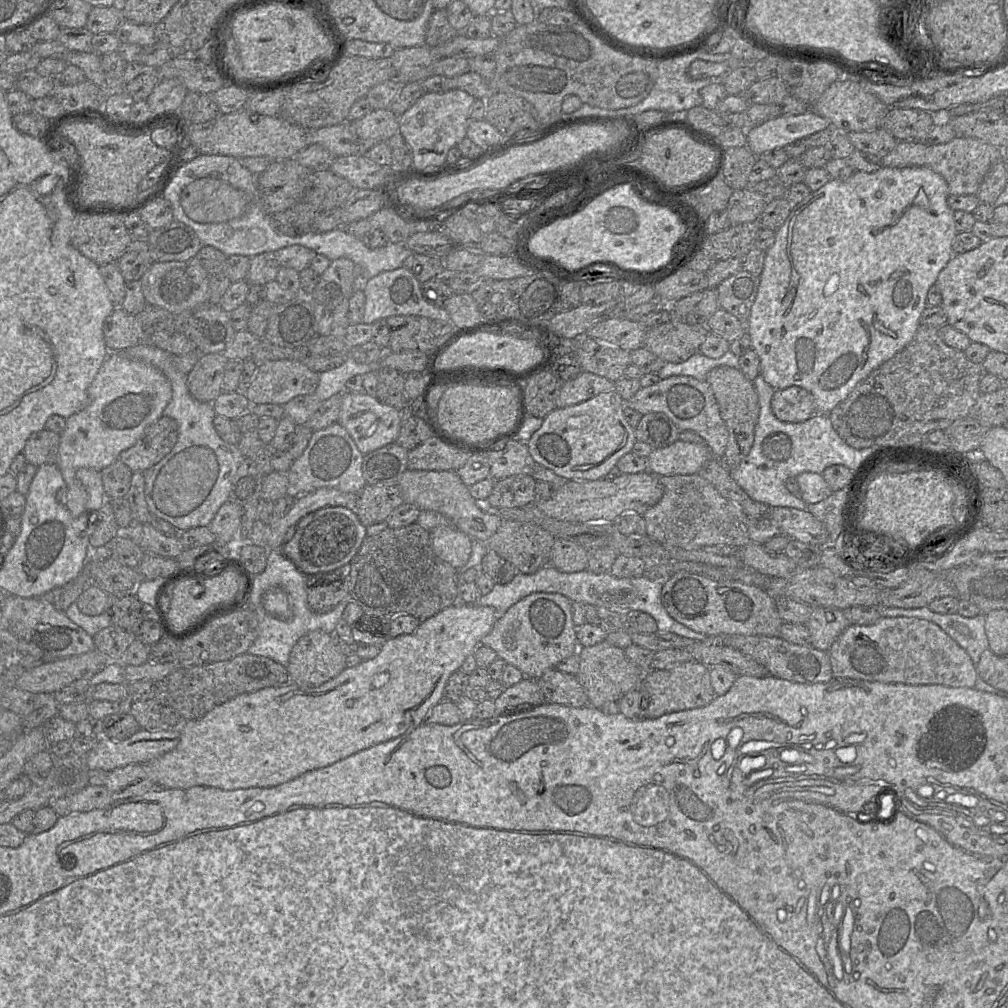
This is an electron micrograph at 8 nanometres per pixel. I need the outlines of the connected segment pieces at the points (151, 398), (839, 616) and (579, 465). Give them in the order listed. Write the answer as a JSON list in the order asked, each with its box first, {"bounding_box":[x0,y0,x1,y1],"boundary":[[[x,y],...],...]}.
[{"bounding_box":[56,352,172,471],"boundary":[[[110,352],[88,388],[88,404],[81,411],[66,418],[56,464],[62,471],[93,468],[101,471],[119,458],[122,451],[133,446],[148,425],[163,415],[172,398],[169,379],[157,368],[132,359],[124,352]]]},{"bounding_box":[805,607,851,651],"boundary":[[[814,607],[805,625],[811,636],[811,645],[816,649],[827,651],[851,623],[839,608]]]},{"bounding_box":[526,390,636,480],"boundary":[[[609,390],[581,403],[554,409],[526,442],[533,461],[567,480],[604,478],[636,442],[635,430],[624,416],[625,405],[615,390]]]}]

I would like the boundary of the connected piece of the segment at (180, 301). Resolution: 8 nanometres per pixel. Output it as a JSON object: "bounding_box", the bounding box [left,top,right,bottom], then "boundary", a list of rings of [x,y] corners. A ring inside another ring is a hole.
{"bounding_box":[139,258,210,314],"boundary":[[[193,258],[189,261],[153,262],[139,281],[147,304],[179,314],[209,301],[209,278],[210,274]]]}

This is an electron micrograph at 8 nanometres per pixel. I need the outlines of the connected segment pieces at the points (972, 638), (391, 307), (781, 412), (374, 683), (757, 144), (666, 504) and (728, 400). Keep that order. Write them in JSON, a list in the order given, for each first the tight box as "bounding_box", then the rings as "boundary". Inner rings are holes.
[{"bounding_box":[878,606,989,665],"boundary":[[[878,606],[881,617],[916,617],[931,621],[945,631],[970,656],[976,665],[981,654],[989,648],[985,633],[985,614],[967,618],[958,613],[939,614],[928,607],[903,609]]]},{"bounding_box":[362,267,450,324],"boundary":[[[405,267],[384,271],[362,282],[365,295],[363,323],[373,324],[392,316],[421,316],[432,320],[450,322],[448,312],[443,306],[429,303],[423,296],[421,283],[414,274]]]},{"bounding_box":[771,386,817,423],"boundary":[[[798,386],[776,390],[771,400],[774,415],[782,422],[801,423],[817,413],[813,395]]]},{"bounding_box":[143,603,500,790],"boundary":[[[468,603],[451,605],[421,621],[417,629],[412,633],[387,638],[380,646],[380,651],[376,657],[362,660],[355,666],[345,667],[338,675],[319,686],[302,688],[293,683],[287,683],[281,686],[266,687],[254,692],[241,694],[215,707],[200,719],[183,722],[178,728],[180,734],[178,745],[170,752],[143,765],[146,765],[148,775],[154,783],[154,788],[188,789],[194,786],[207,786],[222,790],[236,790],[271,787],[294,779],[309,770],[330,765],[375,744],[403,735],[411,729],[424,724],[423,720],[430,709],[444,699],[444,689],[450,676],[461,668],[468,656],[473,655],[475,649],[481,644],[482,638],[492,630],[499,617],[500,615],[497,611],[490,606]]]},{"bounding_box":[746,109,830,157],"boundary":[[[808,109],[799,115],[779,115],[746,130],[746,145],[757,157],[830,127],[830,122]]]},{"bounding_box":[643,474,749,547],"boundary":[[[696,474],[665,475],[659,481],[663,486],[661,500],[648,509],[643,517],[646,522],[646,535],[660,543],[663,547],[698,547],[713,545],[729,545],[743,547],[749,540],[747,515],[734,502],[723,497],[707,480]]]},{"bounding_box":[706,366,759,469],"boundary":[[[719,366],[712,369],[706,378],[719,406],[720,414],[728,429],[728,443],[720,459],[727,469],[737,467],[749,454],[754,442],[755,427],[759,420],[759,398],[750,381],[738,368]]]}]

